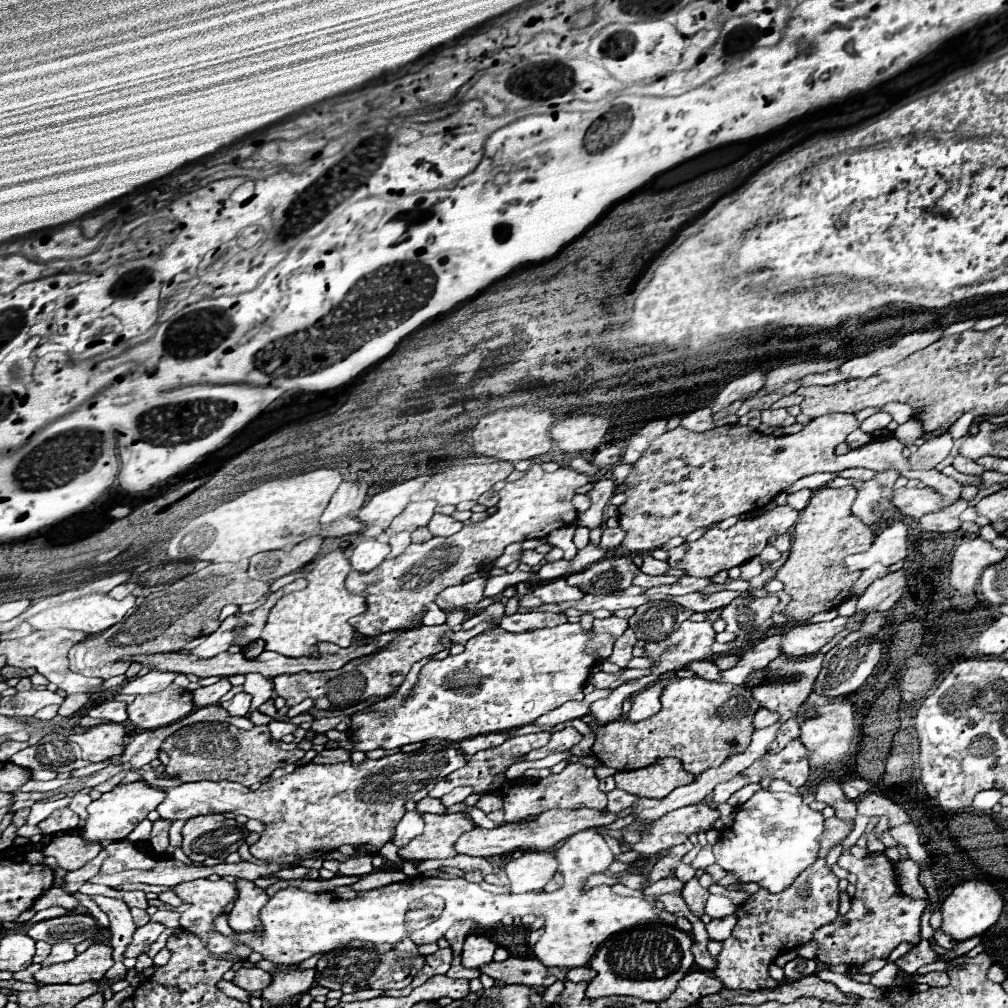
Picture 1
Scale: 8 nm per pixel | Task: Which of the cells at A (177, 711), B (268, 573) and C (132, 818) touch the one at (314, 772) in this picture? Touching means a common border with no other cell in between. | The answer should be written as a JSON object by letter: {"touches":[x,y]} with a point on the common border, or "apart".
{"A":"apart","B":"apart","C":{"touches":[162,799]}}

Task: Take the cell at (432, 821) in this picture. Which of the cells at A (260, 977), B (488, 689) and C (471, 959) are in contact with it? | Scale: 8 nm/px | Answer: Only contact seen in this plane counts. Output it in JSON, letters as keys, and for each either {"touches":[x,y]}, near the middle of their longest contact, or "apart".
{"A":"apart","B":"apart","C":"apart"}

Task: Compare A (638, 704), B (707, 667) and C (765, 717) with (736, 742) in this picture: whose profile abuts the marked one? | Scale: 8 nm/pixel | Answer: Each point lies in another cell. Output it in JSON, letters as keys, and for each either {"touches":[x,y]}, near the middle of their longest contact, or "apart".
{"A":{"touches":[654,713]},"B":{"touches":[707,679]},"C":{"touches":[752,718]}}

